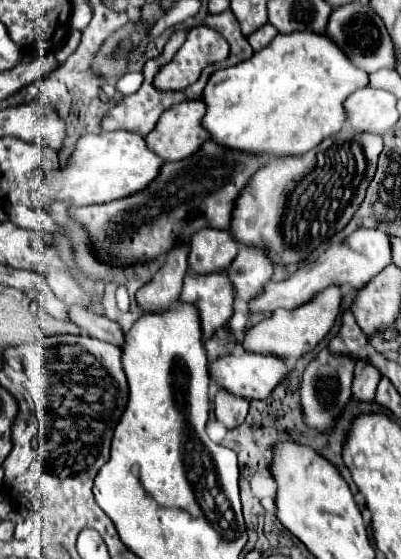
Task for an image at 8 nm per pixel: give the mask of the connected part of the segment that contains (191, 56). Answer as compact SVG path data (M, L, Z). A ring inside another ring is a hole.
M205 26L193 28L181 50L155 74L157 90L185 90L199 80L201 70L229 56L227 40Z

